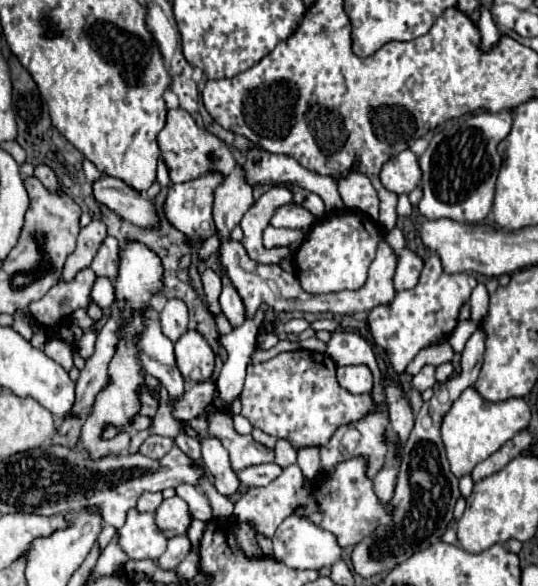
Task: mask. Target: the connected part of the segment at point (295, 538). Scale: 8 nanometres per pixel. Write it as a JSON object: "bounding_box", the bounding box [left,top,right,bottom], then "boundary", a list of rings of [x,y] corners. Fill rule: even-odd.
{"bounding_box":[275,515,341,569],"boundary":[[[291,515],[279,525],[275,531],[275,559],[293,569],[321,569],[331,567],[337,559],[341,559],[341,547],[335,543],[331,533],[325,533],[321,527],[313,525],[309,519]]]}

